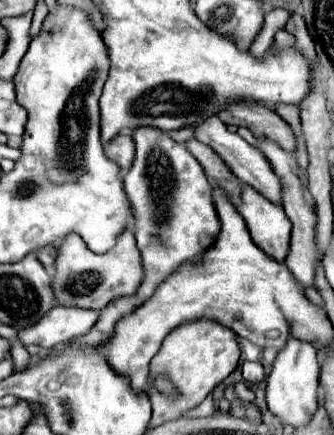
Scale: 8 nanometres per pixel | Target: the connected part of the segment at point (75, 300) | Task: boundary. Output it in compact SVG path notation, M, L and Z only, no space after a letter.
M124 230L118 236L116 246L108 254L92 252L78 234L68 234L56 248L56 274L52 278L52 292L58 306L70 308L92 308L102 310L114 296L130 296L138 290L142 278L140 252L136 248L134 234Z

